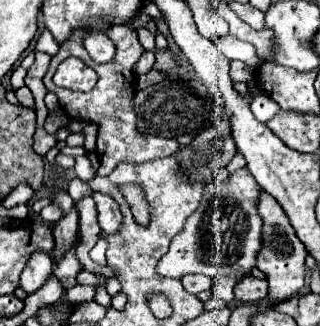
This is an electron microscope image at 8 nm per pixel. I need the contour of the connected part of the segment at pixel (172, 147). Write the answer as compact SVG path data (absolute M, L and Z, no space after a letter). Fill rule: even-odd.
M113 26L107 30L109 38L113 40L113 44L117 46L117 58L113 58L107 64L97 64L91 60L91 56L87 54L87 50L83 48L81 38L85 36L83 32L75 32L73 38L69 42L61 44L61 50L57 56L51 58L49 70L43 78L45 86L49 92L53 92L59 98L59 106L65 114L69 114L69 118L73 120L87 120L87 122L95 122L99 126L99 140L97 140L97 156L101 160L101 166L97 170L99 176L107 176L113 172L113 168L117 168L117 164L121 162L131 162L131 164L143 164L149 160L155 160L159 156L171 156L179 150L179 142L175 138L155 138L155 136L143 136L137 132L137 116L133 112L133 102L131 98L135 96L131 92L131 68L133 64L139 60L139 56L143 54L143 48L137 40L137 30L129 28L129 26ZM67 56L77 56L81 58L87 66L91 66L97 74L99 74L99 86L95 86L89 92L75 92L75 90L67 90L61 86L53 84L53 74L55 68L67 58Z

